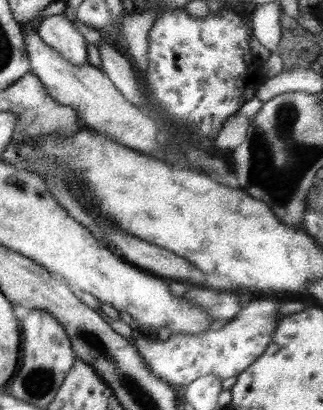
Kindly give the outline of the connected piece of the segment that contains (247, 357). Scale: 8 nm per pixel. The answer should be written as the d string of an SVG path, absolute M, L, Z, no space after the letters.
M250 300L246 308L238 312L238 316L224 326L210 328L206 332L196 334L174 334L168 340L160 340L157 337L138 334L130 342L140 353L140 357L148 365L148 368L164 382L171 384L190 384L200 376L214 374L224 382L228 377L237 377L256 361L268 344L272 342L276 325L280 322L280 306L282 302L274 300Z

